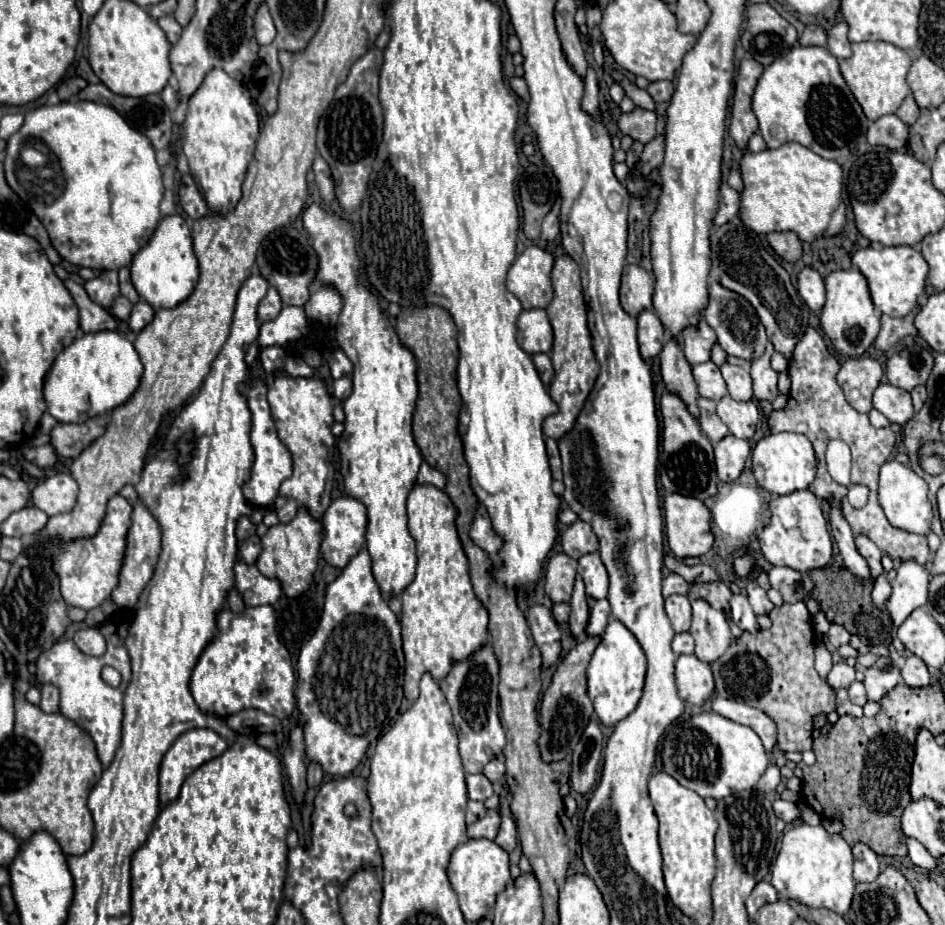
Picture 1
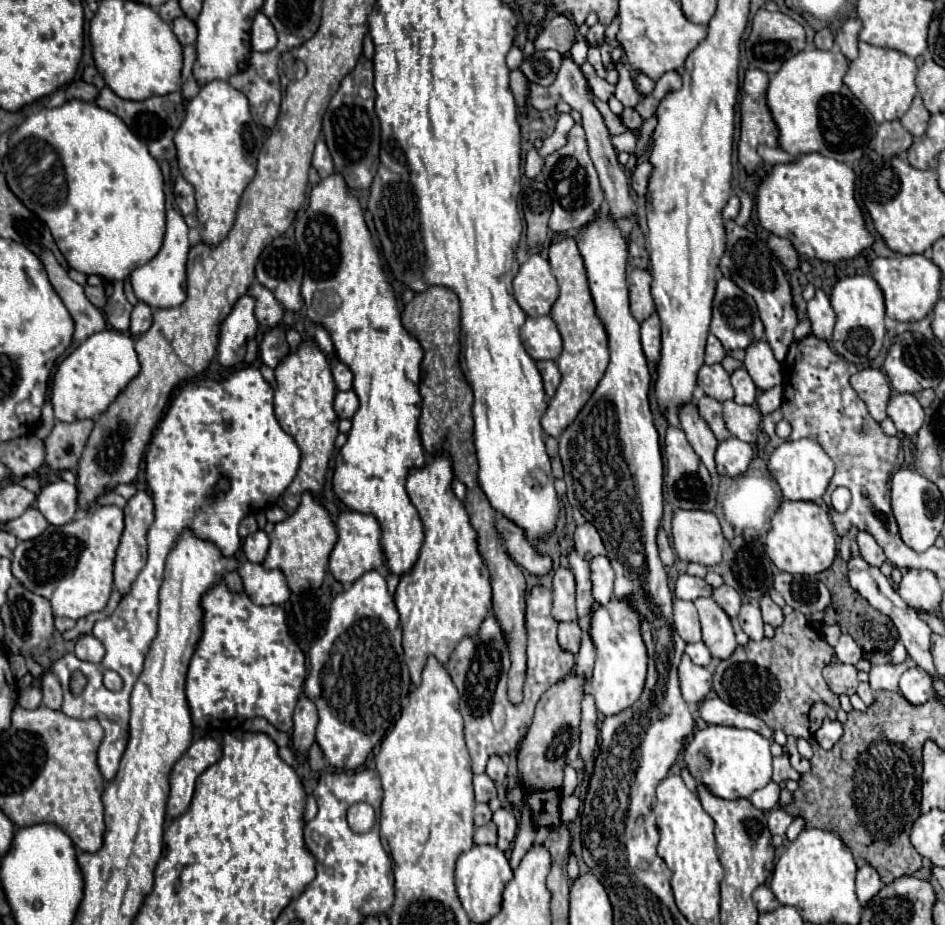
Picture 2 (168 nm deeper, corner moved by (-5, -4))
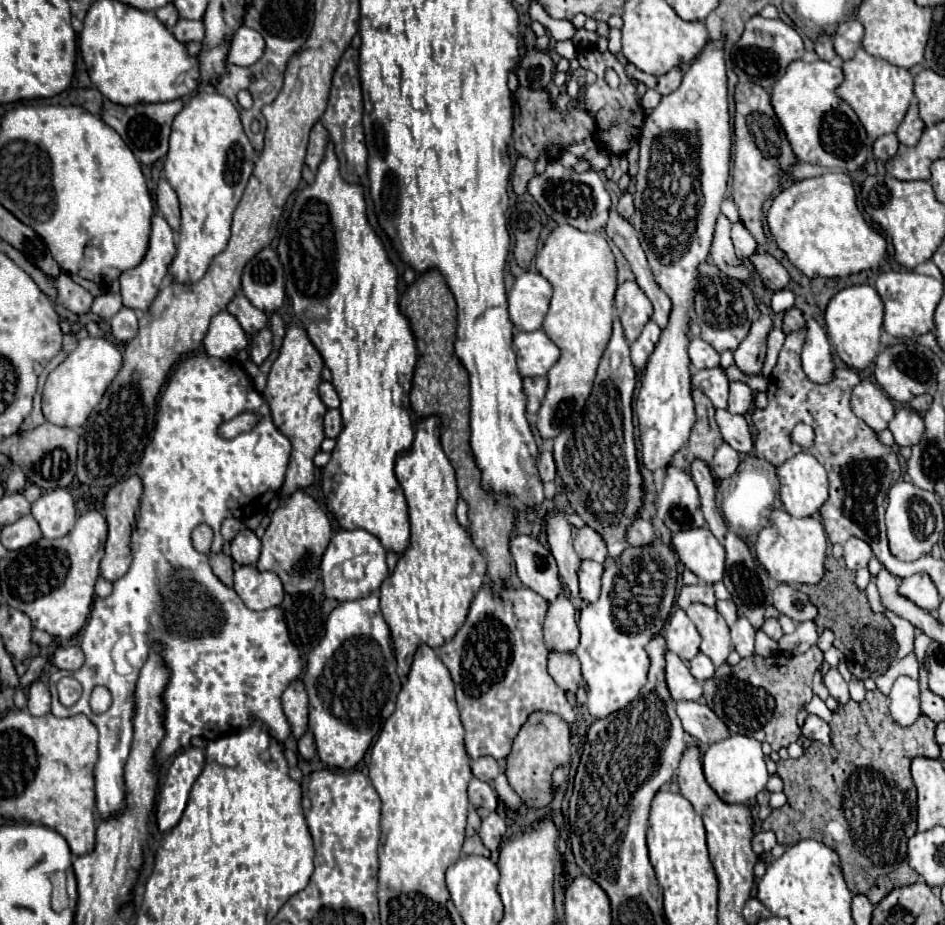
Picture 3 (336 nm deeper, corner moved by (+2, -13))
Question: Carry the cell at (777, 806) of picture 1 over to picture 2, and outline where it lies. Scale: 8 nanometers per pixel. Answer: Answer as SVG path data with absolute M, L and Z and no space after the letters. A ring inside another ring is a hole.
M780 806L774 808L774 810L770 810L770 816L768 816L768 828L772 830L772 834L784 836L784 834L786 834L786 828L790 826L790 822L792 822L792 816L790 816L786 810L782 810Z

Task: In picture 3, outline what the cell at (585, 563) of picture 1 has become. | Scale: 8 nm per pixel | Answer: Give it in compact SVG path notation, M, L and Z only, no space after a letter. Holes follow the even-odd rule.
M581 561L579 569L579 597L585 603L595 603L601 591L603 565L597 561Z

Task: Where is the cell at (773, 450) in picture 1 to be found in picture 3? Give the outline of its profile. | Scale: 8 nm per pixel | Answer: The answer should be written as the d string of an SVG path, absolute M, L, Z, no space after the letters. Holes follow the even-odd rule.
M799 453L779 467L781 501L793 517L813 517L827 501L825 467L809 453Z

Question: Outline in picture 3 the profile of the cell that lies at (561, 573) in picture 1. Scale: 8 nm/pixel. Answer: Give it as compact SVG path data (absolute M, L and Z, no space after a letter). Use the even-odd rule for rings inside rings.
M565 595L557 597L557 601L549 605L543 631L545 631L545 645L549 651L569 655L575 653L579 645L579 627L575 607L569 603Z

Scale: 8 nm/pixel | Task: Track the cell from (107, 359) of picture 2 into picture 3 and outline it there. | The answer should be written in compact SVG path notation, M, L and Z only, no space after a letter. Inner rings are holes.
M99 337L79 339L77 347L67 355L67 359L47 375L41 403L45 419L59 427L79 429L89 417L89 413L99 405L105 389L119 373L121 363L121 351L111 341Z

